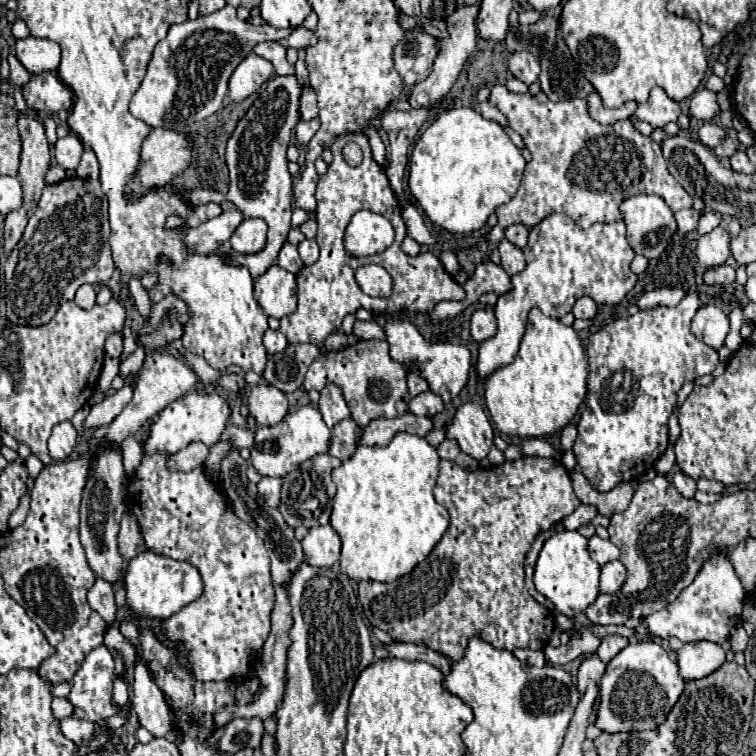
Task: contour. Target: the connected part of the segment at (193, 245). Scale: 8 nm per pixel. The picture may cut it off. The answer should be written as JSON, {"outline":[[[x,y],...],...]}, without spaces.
{"outline":[[[238,209],[224,211],[222,215],[206,221],[194,229],[188,229],[184,235],[184,243],[194,253],[200,253],[200,255],[214,253],[220,249],[222,243],[226,243],[232,237],[232,233],[236,231],[236,227],[242,221],[244,221],[244,213],[240,213]]]}

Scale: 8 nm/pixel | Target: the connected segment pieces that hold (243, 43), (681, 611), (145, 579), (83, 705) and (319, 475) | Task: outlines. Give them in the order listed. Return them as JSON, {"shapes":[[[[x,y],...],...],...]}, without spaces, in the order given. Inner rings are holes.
{"shapes":[[[[226,5],[212,15],[200,15],[194,21],[176,23],[168,35],[154,47],[146,77],[130,101],[130,113],[150,127],[184,129],[202,121],[224,107],[228,79],[236,65],[252,53],[256,43],[276,41],[290,35],[290,29],[274,29],[270,25],[252,25],[240,21],[236,7]]],[[[714,551],[710,559],[702,563],[702,569],[698,571],[696,579],[684,591],[680,591],[676,601],[644,617],[644,621],[646,621],[648,631],[656,631],[656,635],[662,639],[678,637],[684,643],[706,639],[706,641],[714,641],[722,645],[728,639],[730,629],[740,621],[746,597],[748,593],[742,587],[728,555]]],[[[144,551],[128,563],[126,571],[126,605],[136,617],[168,619],[188,603],[196,601],[204,593],[200,571],[188,561],[174,561],[154,551]]],[[[100,645],[100,647],[92,649],[86,655],[82,667],[72,677],[72,693],[68,695],[70,703],[76,707],[74,717],[86,719],[86,721],[92,721],[92,723],[98,723],[102,727],[102,731],[108,733],[108,735],[110,735],[110,731],[106,729],[106,723],[104,723],[106,717],[120,713],[120,709],[112,705],[112,681],[114,681],[114,657],[106,649],[106,645]]],[[[328,453],[326,455],[316,455],[314,459],[308,459],[308,463],[302,463],[296,471],[290,471],[286,477],[284,477],[284,483],[282,483],[282,503],[280,503],[280,513],[282,517],[286,519],[286,523],[290,527],[298,527],[298,525],[306,525],[306,527],[314,527],[320,523],[320,515],[322,515],[322,505],[316,497],[318,493],[318,487],[328,491],[330,487],[324,483],[330,483],[328,479],[331,478],[331,472],[334,468],[341,465],[340,459],[336,457],[330,457]]]]}

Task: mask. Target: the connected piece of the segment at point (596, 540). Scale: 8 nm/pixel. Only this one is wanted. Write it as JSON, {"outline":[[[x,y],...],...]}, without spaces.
{"outline":[[[594,535],[588,543],[588,551],[590,551],[590,557],[600,565],[604,567],[606,563],[614,561],[620,557],[620,549],[610,541],[610,539],[600,539],[598,535]]]}

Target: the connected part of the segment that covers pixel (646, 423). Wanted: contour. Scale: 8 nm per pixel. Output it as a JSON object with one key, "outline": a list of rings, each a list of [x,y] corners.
{"outline":[[[686,295],[676,307],[654,307],[648,311],[638,311],[630,317],[618,317],[604,325],[600,331],[590,333],[586,347],[586,357],[590,363],[588,397],[578,421],[574,455],[582,475],[596,491],[606,493],[618,483],[638,479],[654,467],[656,459],[668,447],[668,417],[676,405],[678,391],[684,383],[712,373],[718,365],[718,351],[696,339],[690,331],[690,321],[698,307],[698,297]]]}

